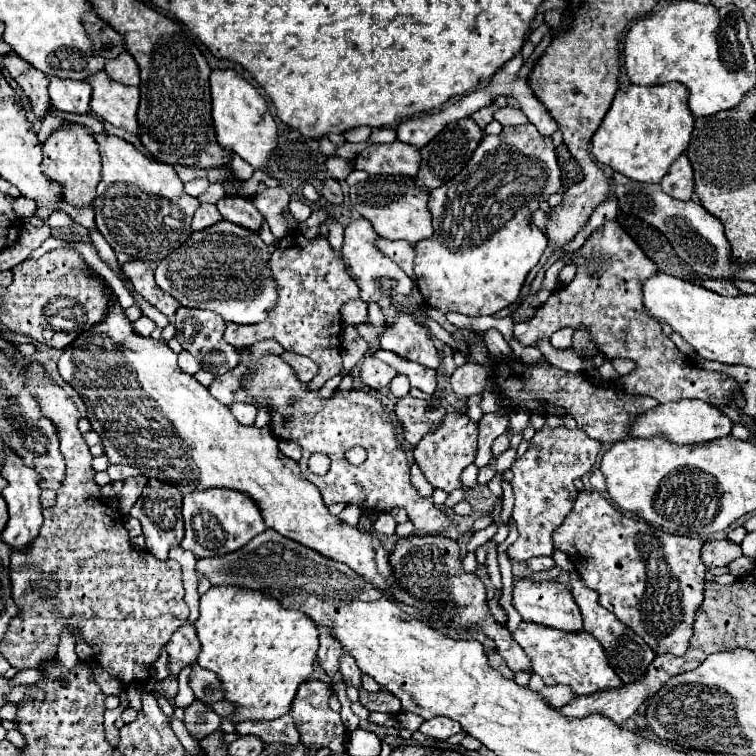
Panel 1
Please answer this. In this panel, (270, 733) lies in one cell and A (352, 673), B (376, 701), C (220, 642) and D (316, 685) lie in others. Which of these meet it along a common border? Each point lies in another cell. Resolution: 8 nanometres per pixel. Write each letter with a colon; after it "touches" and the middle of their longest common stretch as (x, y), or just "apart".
A: apart
B: apart
C: touches (263, 720)
D: touches (296, 726)

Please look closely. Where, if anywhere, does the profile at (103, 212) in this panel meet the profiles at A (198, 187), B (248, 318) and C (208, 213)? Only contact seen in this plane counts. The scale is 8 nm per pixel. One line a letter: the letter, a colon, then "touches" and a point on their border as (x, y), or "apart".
A: touches (187, 193)
B: touches (175, 249)
C: touches (192, 217)

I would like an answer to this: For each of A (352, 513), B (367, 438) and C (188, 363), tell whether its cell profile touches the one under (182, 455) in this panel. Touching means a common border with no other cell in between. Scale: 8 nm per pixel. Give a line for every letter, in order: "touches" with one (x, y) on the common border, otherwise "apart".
A: touches (346, 522)
B: touches (312, 483)
C: touches (181, 369)

